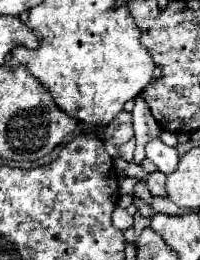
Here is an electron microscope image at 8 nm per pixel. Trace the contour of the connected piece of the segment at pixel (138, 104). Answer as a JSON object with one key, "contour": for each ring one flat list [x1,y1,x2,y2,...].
{"contour":[[143,97,135,99,135,109,133,109,133,127,135,127,135,139,137,139,137,147,135,147,135,163,139,165,145,159,145,145,159,137,161,127,155,121,155,117,151,115,147,103]]}

